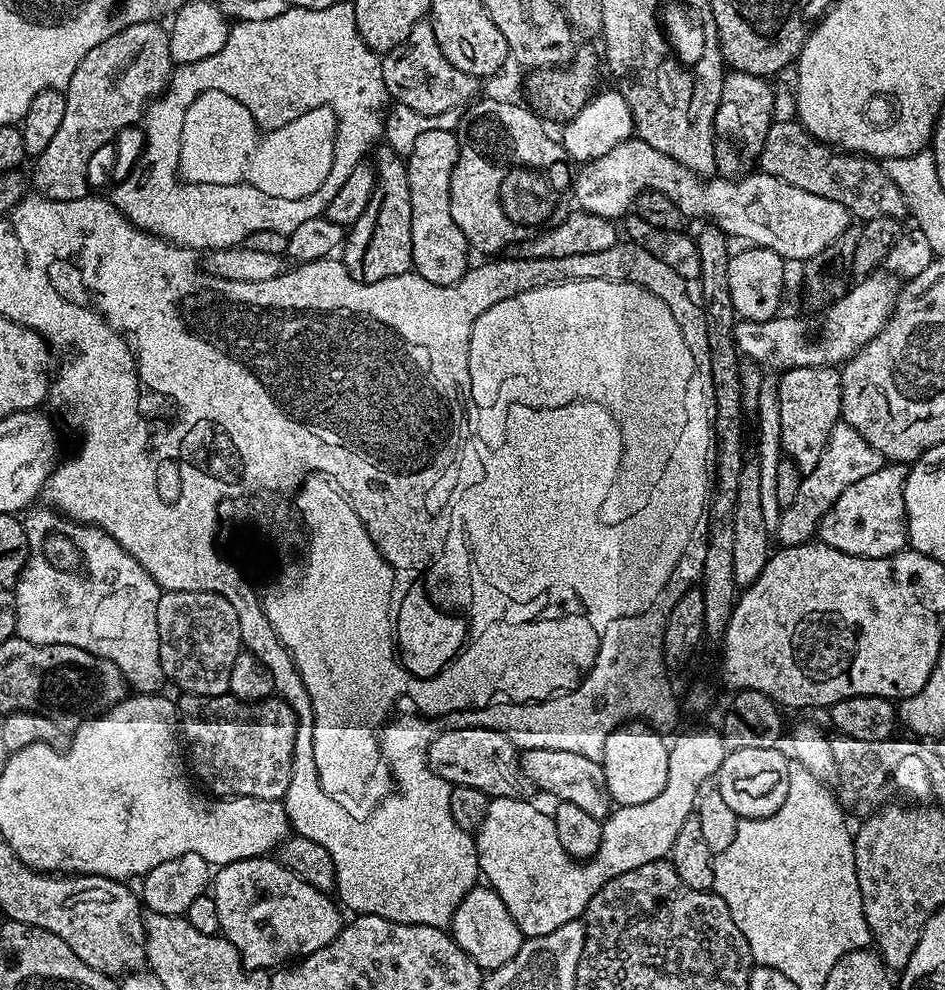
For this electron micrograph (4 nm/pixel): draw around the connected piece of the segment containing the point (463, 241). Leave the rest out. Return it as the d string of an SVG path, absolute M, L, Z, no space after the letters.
M425 130L415 139L414 148L406 155L406 163L408 166L408 181L410 182L410 242L412 243L412 268L422 278L426 278L426 282L434 282L434 286L450 286L457 284L464 275L467 274L470 267L468 255L470 249L468 247L468 239L466 234L462 234L462 230L458 230L458 225L454 222L454 217L450 215L450 178L454 174L454 166L458 162L458 142L456 141L456 133L448 130Z

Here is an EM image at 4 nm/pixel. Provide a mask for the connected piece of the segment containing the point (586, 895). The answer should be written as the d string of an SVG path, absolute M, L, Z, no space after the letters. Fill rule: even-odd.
M719 731L684 732L676 741L672 740L669 747L669 780L665 789L656 798L643 802L642 805L613 807L603 821L602 846L598 846L592 859L583 862L566 854L562 842L558 842L558 830L554 830L551 815L535 808L531 799L519 800L505 796L489 799L486 818L474 833L480 871L487 887L493 888L498 898L506 902L506 910L510 910L510 916L526 938L554 934L558 926L566 926L566 922L571 920L580 920L588 908L590 898L594 898L594 894L598 894L598 890L602 890L602 886L606 886L610 878L618 878L618 874L626 874L626 870L638 870L638 866L646 866L646 862L665 859L671 853L674 838L678 838L678 830L682 830L682 822L686 822L686 818L694 814L698 797L705 787L703 784L708 779L709 783L719 773L729 751Z

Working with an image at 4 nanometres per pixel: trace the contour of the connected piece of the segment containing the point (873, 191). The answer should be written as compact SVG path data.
M795 119L773 121L758 164L763 173L842 204L849 210L851 217L859 221L876 217L894 217L899 220L907 217L905 199L878 160L824 144L814 139Z

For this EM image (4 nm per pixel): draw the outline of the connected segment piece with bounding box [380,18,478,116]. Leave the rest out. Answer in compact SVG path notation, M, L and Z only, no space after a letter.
M431 19L419 20L406 42L398 42L394 50L383 53L380 65L389 97L397 105L409 107L418 114L434 116L446 110L463 109L477 99L477 77L458 70L458 66L442 54L442 46L438 46L438 38L434 38Z

